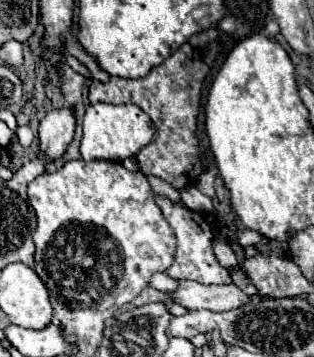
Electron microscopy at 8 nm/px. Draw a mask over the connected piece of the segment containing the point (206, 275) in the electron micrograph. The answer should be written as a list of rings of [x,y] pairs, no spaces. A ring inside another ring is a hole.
[[[156,195],[156,205],[160,207],[164,219],[168,221],[168,225],[172,227],[174,235],[176,235],[176,257],[172,261],[172,265],[164,271],[166,275],[170,275],[172,279],[190,279],[190,281],[198,281],[204,285],[230,285],[232,277],[228,273],[228,269],[224,269],[214,251],[212,251],[212,239],[214,239],[214,231],[210,227],[210,223],[206,221],[206,217],[198,211],[188,209],[182,203],[174,203],[164,195]]]

